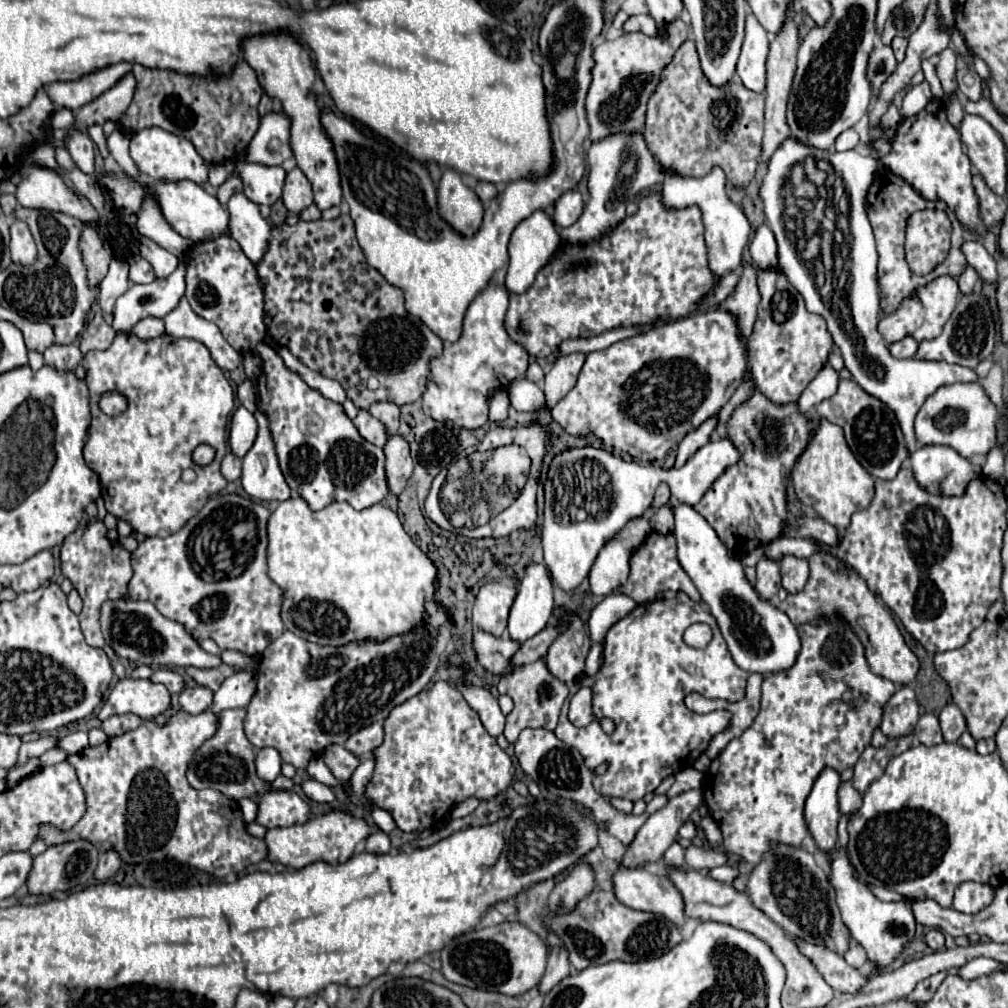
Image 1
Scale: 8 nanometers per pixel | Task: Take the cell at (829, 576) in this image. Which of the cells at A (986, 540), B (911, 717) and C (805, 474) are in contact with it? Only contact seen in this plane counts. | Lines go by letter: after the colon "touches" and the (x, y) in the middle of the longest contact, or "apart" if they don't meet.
A: touches (869, 589)
B: touches (905, 684)
C: apart

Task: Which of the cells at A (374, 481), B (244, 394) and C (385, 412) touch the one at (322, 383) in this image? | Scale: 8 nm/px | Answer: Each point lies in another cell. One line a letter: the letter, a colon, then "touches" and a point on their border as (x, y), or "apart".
A: touches (303, 379)
B: apart
C: apart

